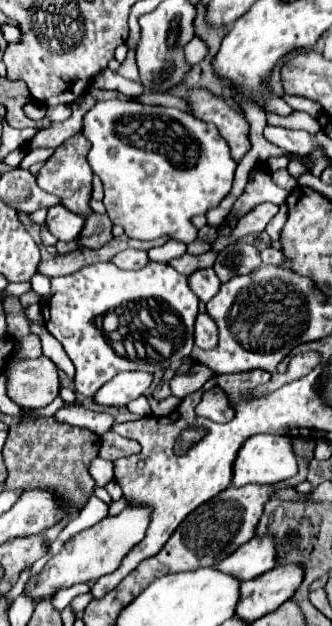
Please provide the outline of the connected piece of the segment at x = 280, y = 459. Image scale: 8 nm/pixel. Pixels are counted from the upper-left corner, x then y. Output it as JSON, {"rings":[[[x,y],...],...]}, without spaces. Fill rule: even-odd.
{"rings":[[[258,434],[246,440],[242,448],[238,450],[238,456],[234,460],[234,476],[232,486],[244,486],[244,484],[274,484],[292,478],[298,472],[296,458],[290,446],[290,438],[286,436],[270,436],[270,434]]]}

